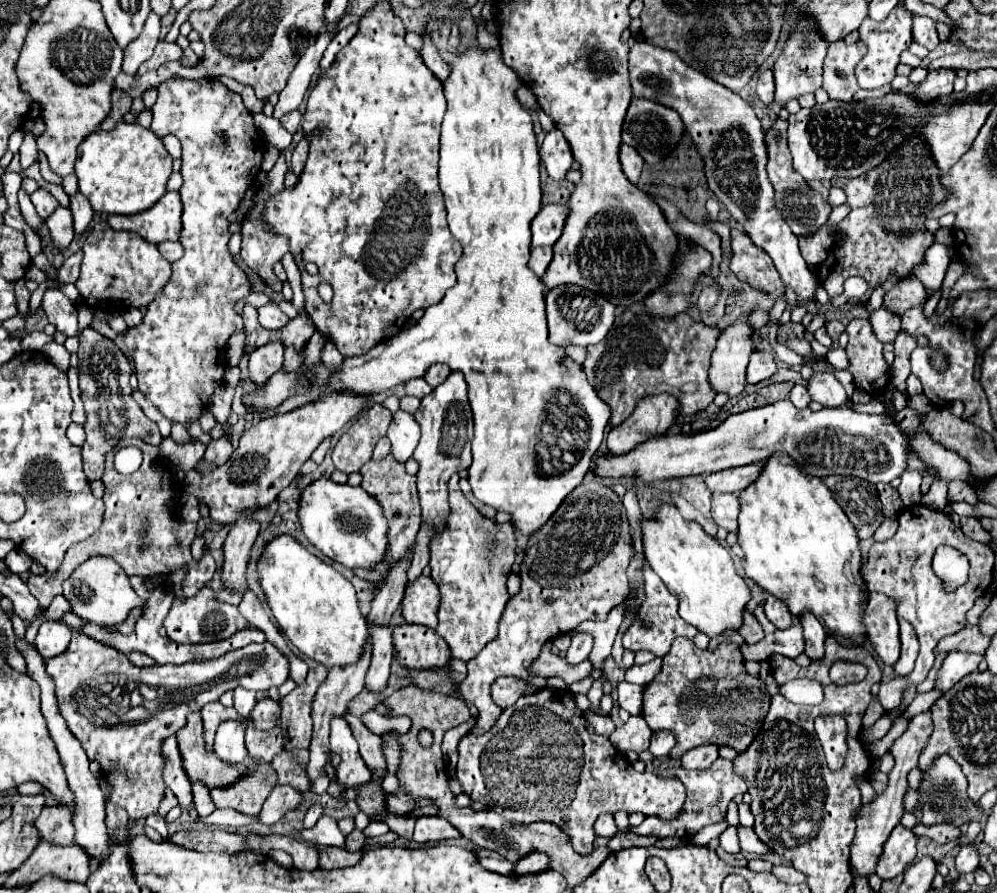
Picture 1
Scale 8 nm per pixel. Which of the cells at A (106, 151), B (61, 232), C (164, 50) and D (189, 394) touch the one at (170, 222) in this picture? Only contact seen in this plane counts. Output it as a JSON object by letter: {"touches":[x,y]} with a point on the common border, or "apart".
{"A":{"touches":[139,212]},"B":"apart","C":"apart","D":{"touches":[181,214]}}

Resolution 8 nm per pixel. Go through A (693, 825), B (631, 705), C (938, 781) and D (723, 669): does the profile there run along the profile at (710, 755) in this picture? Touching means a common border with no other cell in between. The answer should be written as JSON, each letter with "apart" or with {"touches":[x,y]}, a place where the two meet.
{"A":{"touches":[697,768]},"B":"apart","C":"apart","D":{"touches":[697,746]}}

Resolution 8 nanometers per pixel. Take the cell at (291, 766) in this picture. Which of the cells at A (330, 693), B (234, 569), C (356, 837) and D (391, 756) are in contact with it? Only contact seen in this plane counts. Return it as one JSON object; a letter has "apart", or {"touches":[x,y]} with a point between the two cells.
{"A":{"touches":[306,771]},"B":"apart","C":"apart","D":"apart"}

